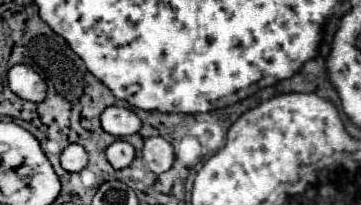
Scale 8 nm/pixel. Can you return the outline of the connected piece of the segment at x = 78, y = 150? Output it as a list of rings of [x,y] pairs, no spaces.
[[[70,144],[60,156],[60,164],[68,172],[80,172],[88,164],[88,154],[80,144]]]

